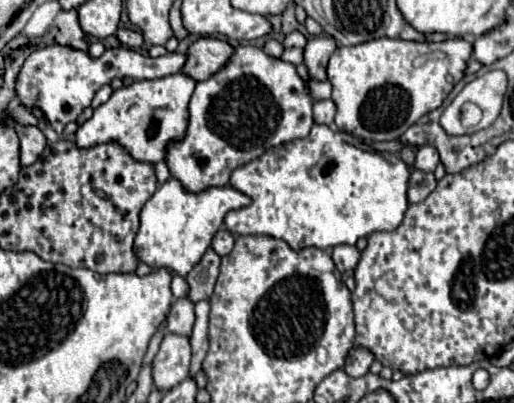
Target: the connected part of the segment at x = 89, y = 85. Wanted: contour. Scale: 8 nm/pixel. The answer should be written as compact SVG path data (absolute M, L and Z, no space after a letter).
M46 47L34 51L22 65L22 71L16 81L16 93L26 107L40 107L56 133L62 133L70 121L76 121L78 115L90 105L96 89L110 83L114 77L132 77L132 79L160 79L172 73L180 73L188 55L166 53L164 57L152 59L130 51L126 47L106 49L102 57L92 59L86 51L74 51L70 47Z

